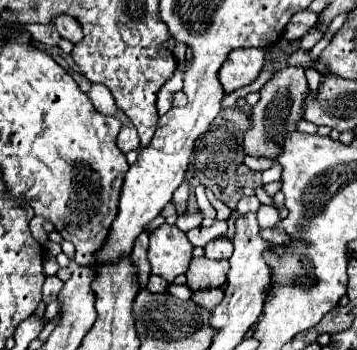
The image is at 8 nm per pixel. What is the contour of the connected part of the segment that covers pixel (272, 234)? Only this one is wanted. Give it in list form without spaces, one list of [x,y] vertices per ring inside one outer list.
[[[271,228],[261,229],[260,235],[264,240],[273,242],[274,245],[290,244],[292,242],[292,238],[285,232]]]

